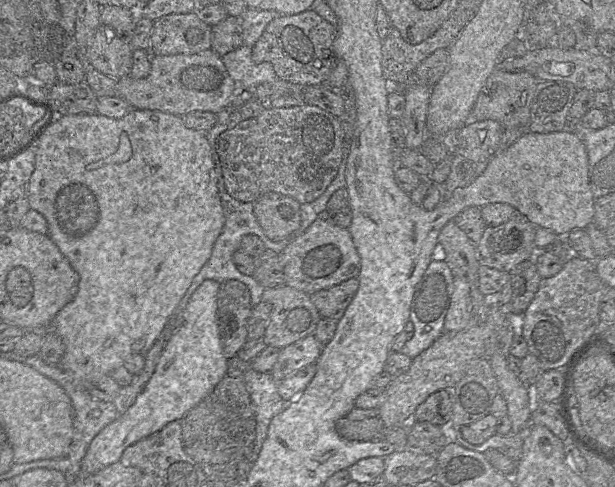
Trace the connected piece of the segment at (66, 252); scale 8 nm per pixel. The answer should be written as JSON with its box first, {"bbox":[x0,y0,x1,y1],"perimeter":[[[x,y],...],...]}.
{"bbox":[28,109,225,390],"perimeter":[[[134,109],[120,119],[100,114],[58,116],[34,147],[35,170],[31,175],[28,190],[30,208],[46,218],[47,234],[80,276],[76,296],[58,312],[51,324],[51,329],[61,337],[65,344],[65,353],[59,365],[86,390],[89,383],[97,381],[103,375],[109,375],[113,369],[122,366],[130,356],[146,355],[159,338],[193,278],[211,256],[214,243],[225,224],[225,215],[219,195],[211,146],[205,133],[186,127],[180,116],[155,110]]]}

